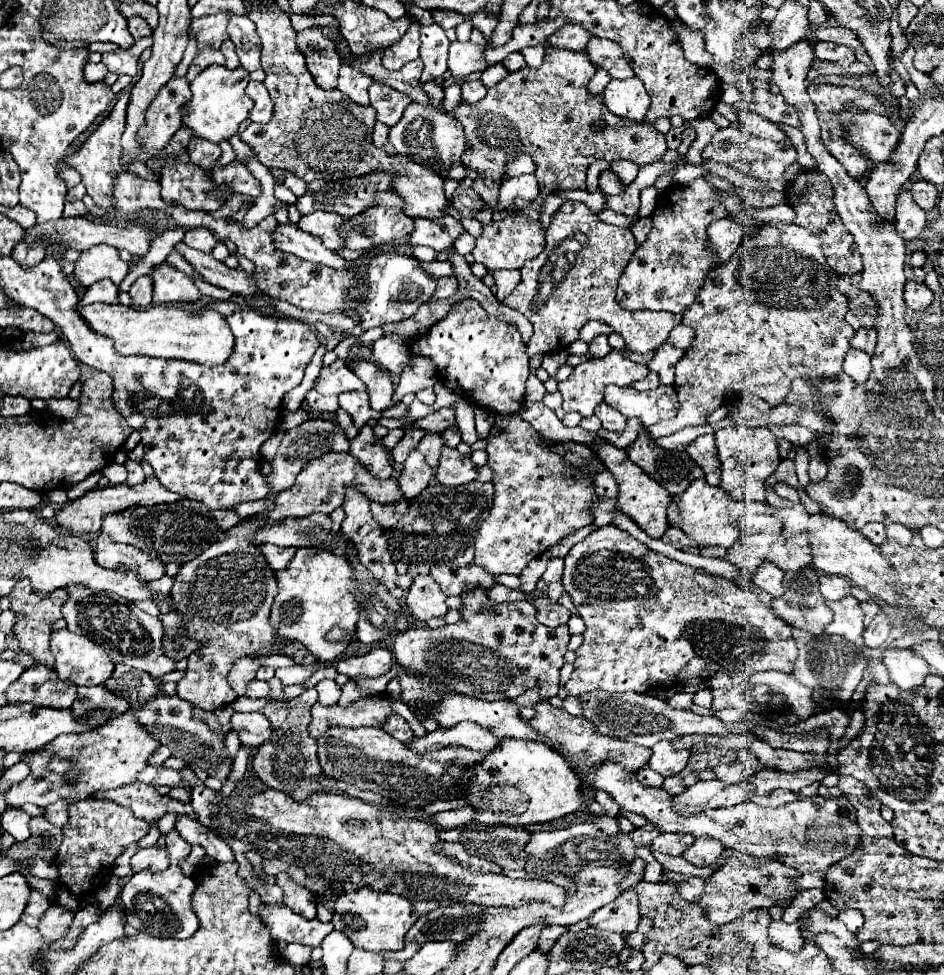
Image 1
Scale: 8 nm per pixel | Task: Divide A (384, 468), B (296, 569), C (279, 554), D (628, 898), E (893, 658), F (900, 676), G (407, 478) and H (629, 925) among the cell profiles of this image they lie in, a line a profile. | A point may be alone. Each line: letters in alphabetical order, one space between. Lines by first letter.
A
B
C
D H
E F
G

